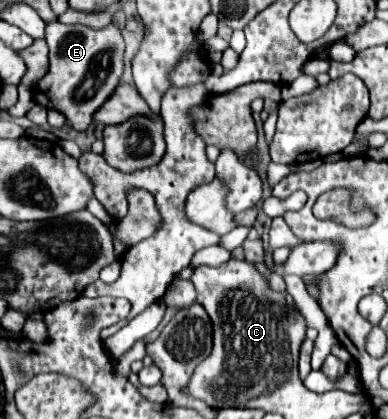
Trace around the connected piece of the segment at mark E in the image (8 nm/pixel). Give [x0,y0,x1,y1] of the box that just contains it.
[32,22,124,130]

